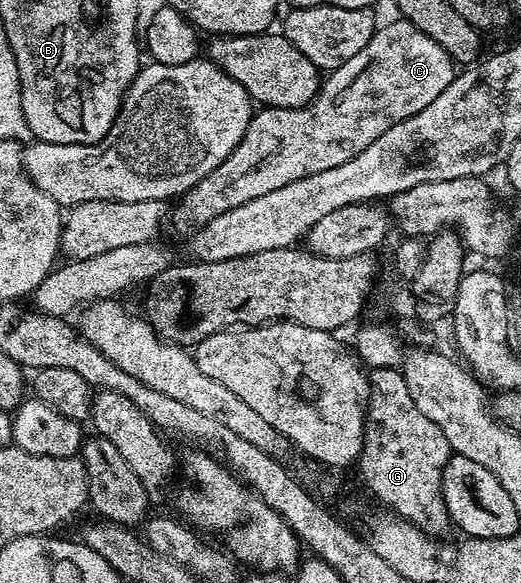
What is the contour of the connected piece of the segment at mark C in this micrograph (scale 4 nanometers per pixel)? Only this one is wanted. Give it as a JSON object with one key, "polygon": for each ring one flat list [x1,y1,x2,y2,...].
{"polygon":[[396,20,378,25,373,31,367,45,347,60,347,64,339,64,339,68,328,71,320,83,317,95,305,106,299,108,275,108,267,106,258,109,253,115,251,124,239,140,239,144,203,180,196,182,186,194,180,195,176,203,177,211,172,211,171,218,182,222,188,228,206,226,215,216,227,212,231,208,239,208,239,204,247,204,247,200,255,200,255,196,267,196,267,192,275,192,275,188,283,188,295,180,315,172,327,172,327,168,335,168,363,152,367,144,379,140,387,128,395,128,403,120,415,116,415,112,423,112,447,84,455,77,455,63,451,55,443,49,431,36,427,36,404,20]]}

